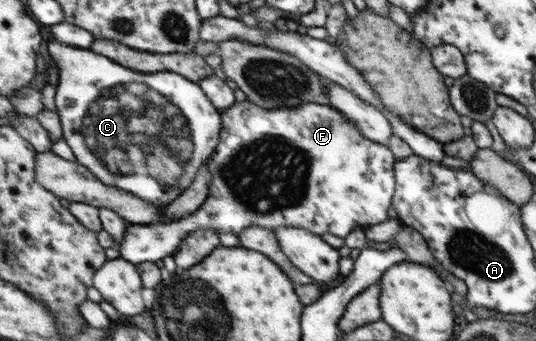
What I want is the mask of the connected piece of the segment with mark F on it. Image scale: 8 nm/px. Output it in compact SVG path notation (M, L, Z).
M251 101L234 102L232 106L228 106L226 110L220 112L222 117L222 130L219 132L218 146L215 148L214 154L206 160L202 166L208 169L210 173L210 182L208 182L208 195L203 200L202 204L196 211L192 212L187 218L180 218L174 222L166 222L162 224L127 224L126 231L122 238L118 240L116 249L119 252L119 257L124 260L131 261L132 264L137 265L144 261L152 261L153 263L160 263L164 256L172 256L179 250L178 244L183 244L184 238L187 238L188 232L196 230L196 228L218 228L218 232L232 232L238 234L242 228L250 227L264 227L268 230L273 230L274 227L290 226L308 229L308 231L316 233L316 235L334 234L344 238L346 235L355 231L356 228L360 229L363 226L372 226L372 224L380 224L386 219L389 219L391 212L392 188L395 188L394 179L392 178L392 164L395 164L394 157L390 149L386 145L376 143L376 141L368 139L364 135L358 133L356 125L346 119L346 115L335 109L330 104L314 104L304 103L299 107L294 108L260 108L259 105L252 104Z

